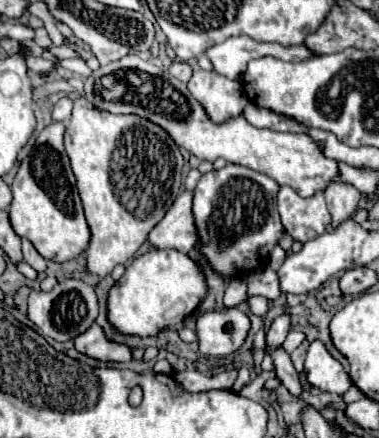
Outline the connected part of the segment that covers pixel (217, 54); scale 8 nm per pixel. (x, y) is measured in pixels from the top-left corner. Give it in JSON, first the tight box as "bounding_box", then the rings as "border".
{"bounding_box":[207,36,315,80],"border":[[[237,36],[229,38],[223,44],[211,46],[207,50],[207,56],[215,68],[215,72],[237,80],[247,68],[247,62],[253,58],[263,58],[263,56],[275,56],[285,62],[303,62],[315,56],[313,50],[305,46],[295,46],[295,48],[283,48],[281,44],[259,44],[255,40],[247,40],[247,36]]]}

